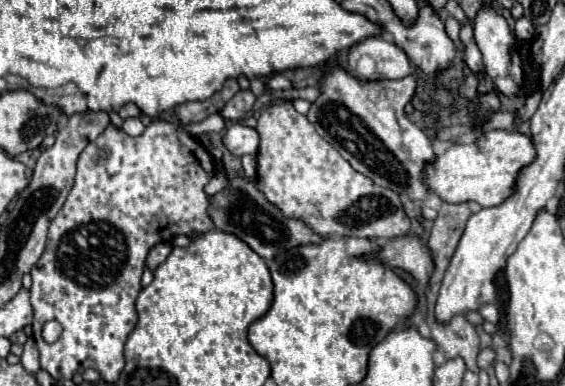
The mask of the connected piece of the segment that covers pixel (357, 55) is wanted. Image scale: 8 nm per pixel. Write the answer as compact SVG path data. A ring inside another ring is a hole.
M367 37L365 41L359 41L357 45L349 47L349 67L353 75L359 75L357 63L365 55L375 61L373 79L401 79L411 73L411 63L403 49L399 49L385 37Z

